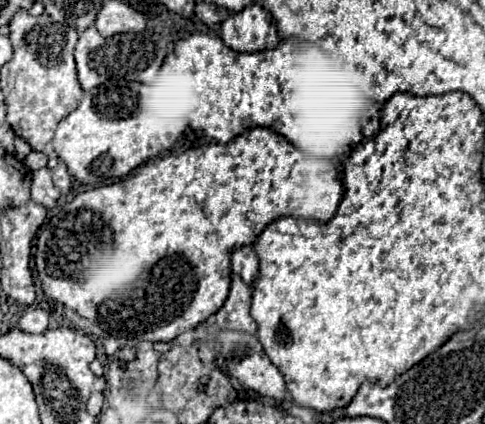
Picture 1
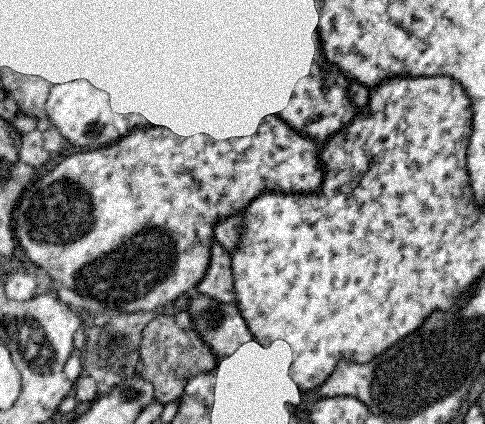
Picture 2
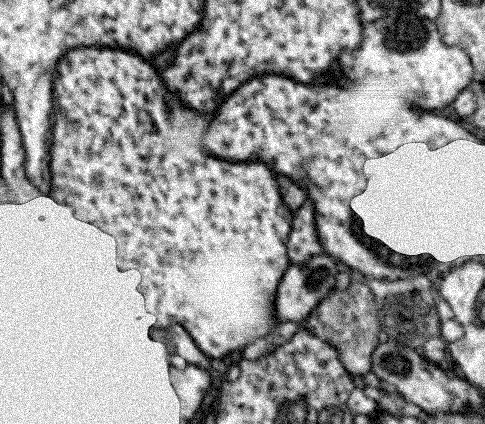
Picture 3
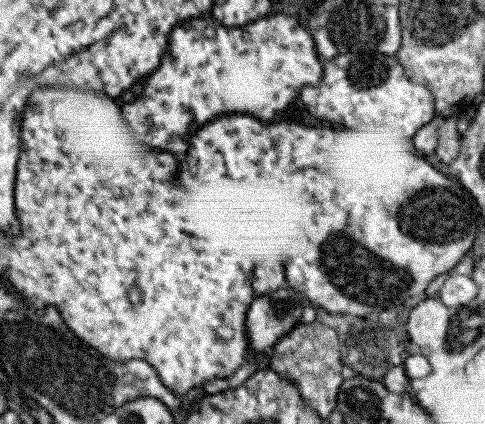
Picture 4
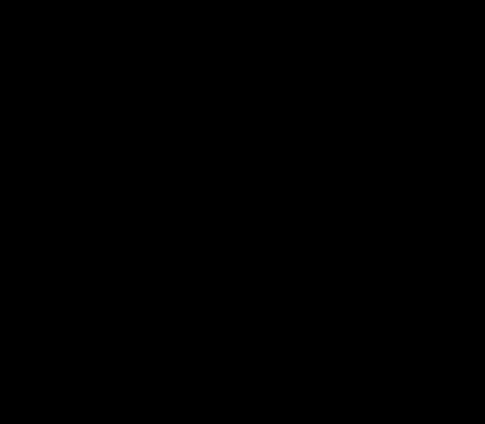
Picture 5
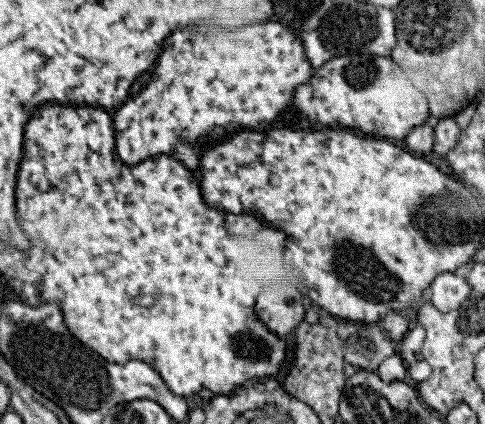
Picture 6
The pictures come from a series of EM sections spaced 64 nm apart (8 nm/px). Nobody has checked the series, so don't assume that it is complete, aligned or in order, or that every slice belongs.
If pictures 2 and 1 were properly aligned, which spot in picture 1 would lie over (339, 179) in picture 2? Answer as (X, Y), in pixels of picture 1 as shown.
(352, 202)

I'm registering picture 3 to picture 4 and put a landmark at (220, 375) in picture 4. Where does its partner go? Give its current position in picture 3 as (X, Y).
(257, 340)

